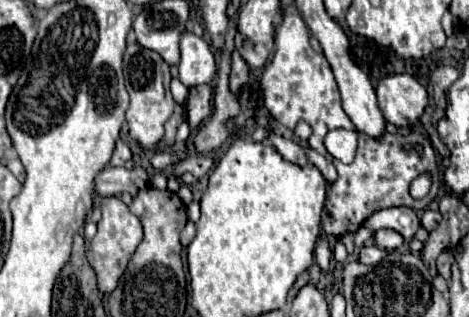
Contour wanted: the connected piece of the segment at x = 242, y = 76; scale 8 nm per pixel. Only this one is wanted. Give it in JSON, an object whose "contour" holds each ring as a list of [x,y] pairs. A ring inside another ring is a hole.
{"contour":[[[233,52],[233,62],[231,62],[231,76],[229,76],[229,90],[237,96],[241,88],[249,80],[249,66],[247,62],[239,56],[239,52]]]}

